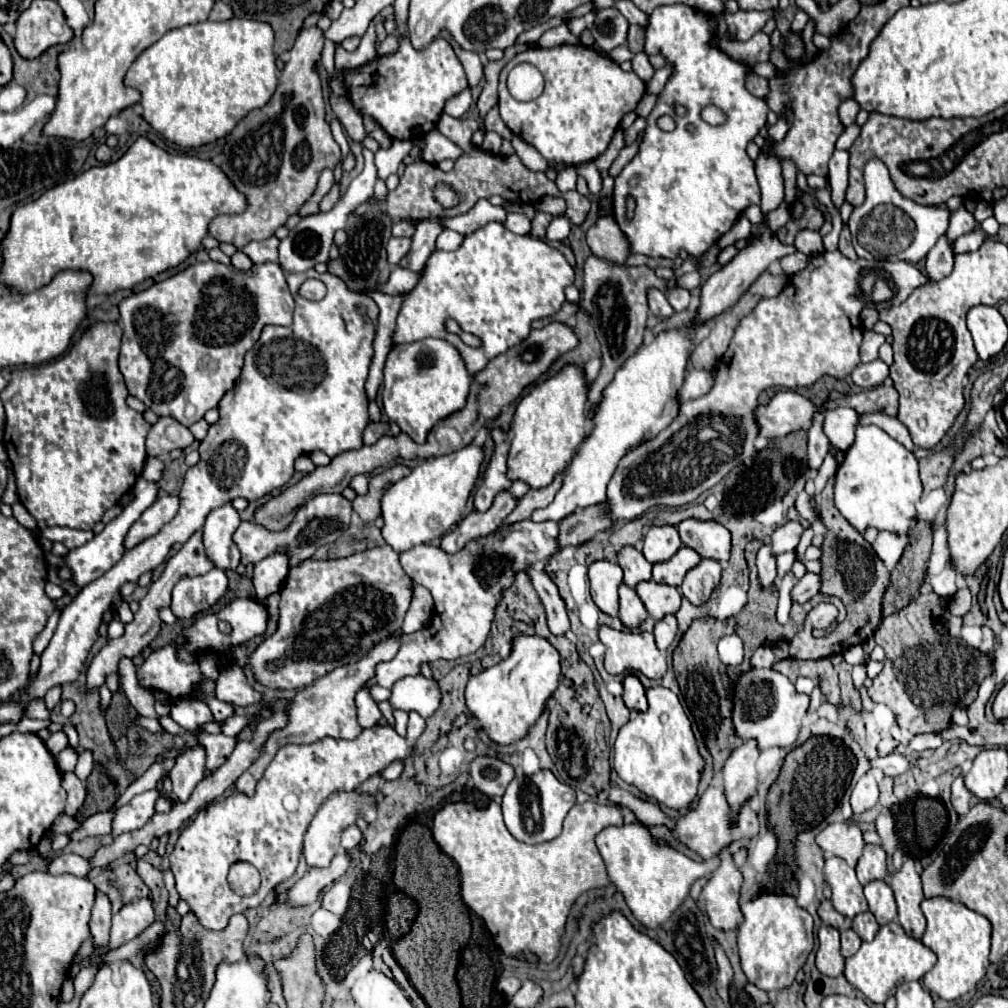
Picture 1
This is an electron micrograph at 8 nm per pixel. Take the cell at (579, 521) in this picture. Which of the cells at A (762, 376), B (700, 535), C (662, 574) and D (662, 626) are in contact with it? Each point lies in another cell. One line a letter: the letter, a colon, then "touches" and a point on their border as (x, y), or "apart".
A: touches (609, 509)
B: apart
C: apart
D: apart

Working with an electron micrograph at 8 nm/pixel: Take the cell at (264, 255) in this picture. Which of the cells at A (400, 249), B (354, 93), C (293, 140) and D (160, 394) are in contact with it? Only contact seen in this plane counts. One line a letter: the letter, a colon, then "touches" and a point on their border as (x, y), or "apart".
A: apart
B: apart
C: touches (256, 240)
D: touches (265, 262)

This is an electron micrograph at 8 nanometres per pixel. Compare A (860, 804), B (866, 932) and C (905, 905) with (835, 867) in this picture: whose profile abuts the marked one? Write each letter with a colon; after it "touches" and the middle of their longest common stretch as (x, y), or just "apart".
A: apart
B: touches (859, 912)
C: apart

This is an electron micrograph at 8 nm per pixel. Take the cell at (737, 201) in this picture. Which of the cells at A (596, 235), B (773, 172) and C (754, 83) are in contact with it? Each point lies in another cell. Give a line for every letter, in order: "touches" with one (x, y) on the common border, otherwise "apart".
A: touches (622, 231)
B: touches (757, 182)
C: touches (749, 90)

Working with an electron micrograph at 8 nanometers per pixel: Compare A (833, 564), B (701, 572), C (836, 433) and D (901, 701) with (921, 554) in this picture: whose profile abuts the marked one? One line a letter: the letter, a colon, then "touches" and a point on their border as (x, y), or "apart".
A: touches (884, 593)
B: apart
C: apart
D: touches (901, 608)

